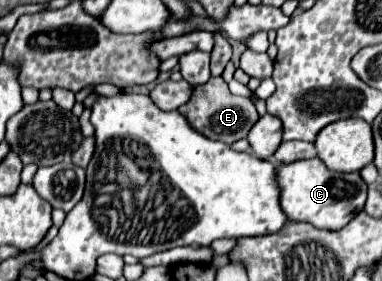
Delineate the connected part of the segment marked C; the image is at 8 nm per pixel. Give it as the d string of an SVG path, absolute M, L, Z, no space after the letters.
M320 158L296 160L276 168L276 184L280 186L280 206L290 220L310 222L316 228L340 230L364 208L366 182L358 172L334 172L324 166Z

